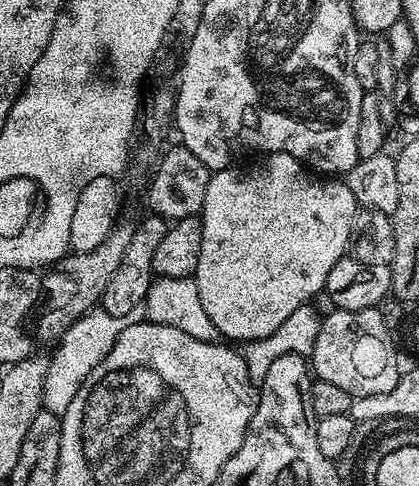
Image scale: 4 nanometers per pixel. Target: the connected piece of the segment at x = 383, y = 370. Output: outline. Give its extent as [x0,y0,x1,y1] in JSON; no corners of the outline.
[311,308,402,399]

